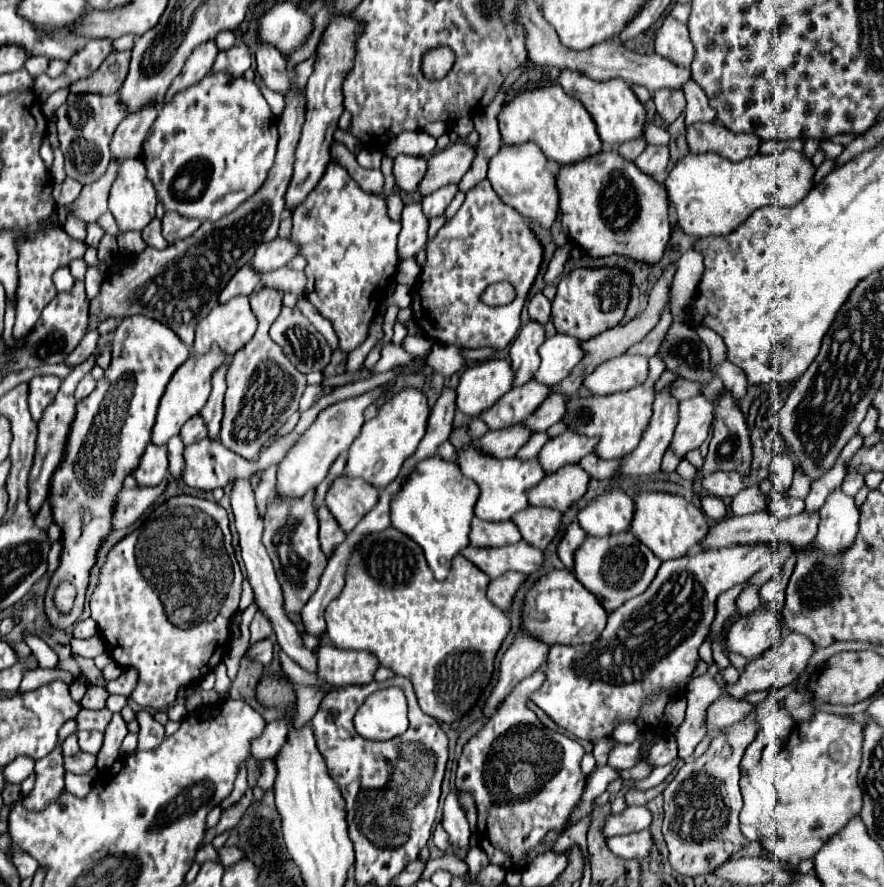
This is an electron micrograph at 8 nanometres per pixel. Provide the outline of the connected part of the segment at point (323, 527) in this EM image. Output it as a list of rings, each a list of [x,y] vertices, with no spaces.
[[[326,507],[318,509],[318,517],[320,517],[320,545],[326,557],[330,557],[332,551],[346,539],[346,533],[340,529],[338,521],[334,519],[334,515],[330,515]]]

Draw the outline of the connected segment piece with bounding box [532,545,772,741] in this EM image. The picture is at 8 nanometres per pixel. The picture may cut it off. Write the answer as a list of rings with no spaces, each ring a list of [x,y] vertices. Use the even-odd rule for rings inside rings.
[[[752,545],[752,547],[722,547],[722,549],[702,549],[702,551],[696,551],[692,555],[686,555],[682,559],[672,559],[672,561],[664,561],[658,569],[658,575],[654,577],[654,583],[650,583],[650,587],[638,595],[638,599],[630,599],[628,603],[624,603],[622,607],[618,607],[618,611],[612,611],[610,617],[608,617],[608,625],[606,629],[602,631],[600,639],[592,645],[578,645],[578,647],[572,647],[572,645],[554,645],[548,653],[548,661],[546,661],[546,681],[542,683],[542,687],[532,695],[532,701],[542,709],[546,711],[546,715],[560,727],[564,727],[568,733],[576,735],[578,739],[588,739],[588,741],[594,741],[594,739],[600,739],[600,737],[610,737],[610,733],[614,731],[614,727],[622,721],[636,721],[642,705],[654,695],[666,691],[670,697],[674,695],[680,695],[684,693],[684,683],[692,677],[692,673],[696,671],[698,667],[698,647],[702,645],[702,641],[706,639],[708,631],[710,631],[710,625],[714,621],[714,615],[716,615],[716,599],[720,593],[728,591],[730,587],[738,585],[738,583],[744,583],[748,581],[754,573],[758,573],[772,557],[772,549],[768,547],[760,547],[760,545]]]

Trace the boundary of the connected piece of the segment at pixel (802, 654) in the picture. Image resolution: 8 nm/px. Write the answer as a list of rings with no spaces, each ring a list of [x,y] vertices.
[[[788,633],[774,647],[770,647],[770,651],[762,653],[758,659],[752,659],[748,663],[746,671],[740,675],[738,683],[736,685],[726,685],[726,693],[732,695],[734,699],[744,699],[744,695],[750,693],[750,691],[770,691],[774,687],[786,687],[792,681],[796,681],[798,675],[806,669],[814,651],[816,651],[816,645],[810,639],[806,639],[806,635]]]

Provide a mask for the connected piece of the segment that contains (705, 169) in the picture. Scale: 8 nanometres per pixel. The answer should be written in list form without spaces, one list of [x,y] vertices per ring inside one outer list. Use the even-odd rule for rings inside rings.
[[[786,149],[780,155],[754,155],[744,161],[728,161],[722,155],[688,153],[668,173],[662,187],[668,193],[668,201],[674,205],[680,229],[690,237],[728,235],[742,225],[756,209],[766,205],[792,207],[814,187],[816,167],[810,159],[794,149]]]

